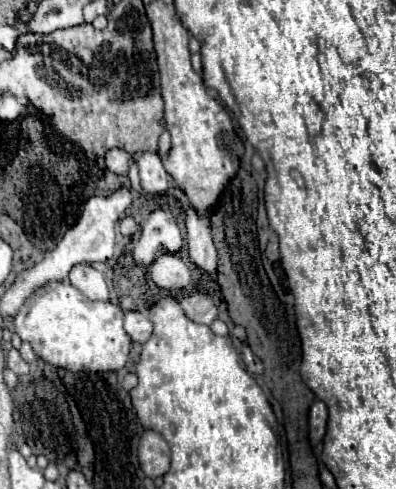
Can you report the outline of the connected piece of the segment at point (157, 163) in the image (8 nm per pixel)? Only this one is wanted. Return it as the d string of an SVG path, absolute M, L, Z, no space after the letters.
M142 152L140 158L136 158L140 168L140 180L142 190L148 194L162 194L168 190L168 172L164 170L164 164L156 152Z

